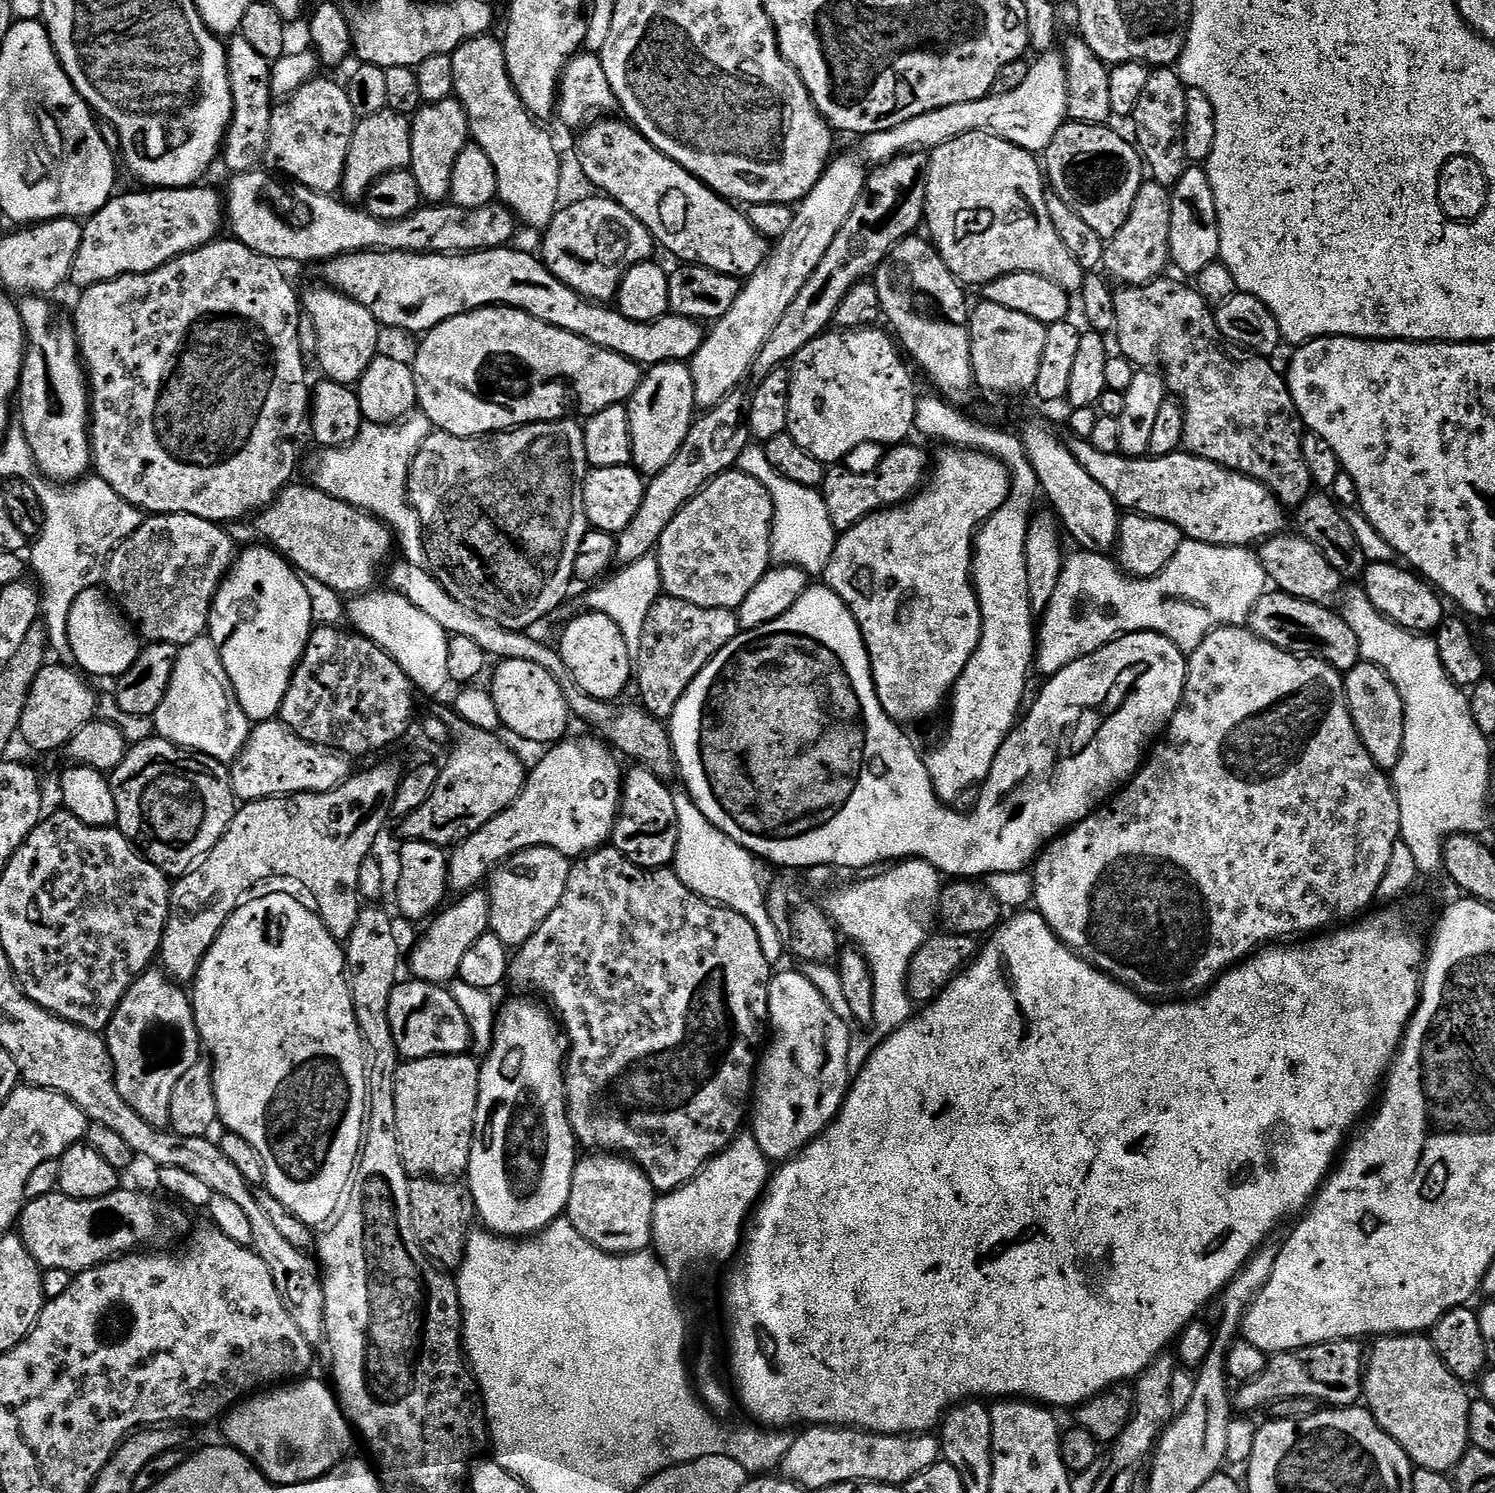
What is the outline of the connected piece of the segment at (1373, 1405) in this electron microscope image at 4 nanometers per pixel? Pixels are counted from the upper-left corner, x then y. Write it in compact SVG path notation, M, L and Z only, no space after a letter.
M1405 1334L1403 1336L1381 1336L1366 1356L1364 1373L1364 1394L1366 1407L1372 1417L1402 1446L1404 1453L1412 1459L1416 1468L1425 1468L1445 1474L1451 1473L1470 1451L1470 1410L1472 1400L1465 1385L1442 1362L1436 1346L1424 1334Z

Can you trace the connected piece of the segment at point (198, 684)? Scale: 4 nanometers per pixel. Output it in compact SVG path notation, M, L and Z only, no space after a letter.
M199 636L194 642L183 645L177 651L174 674L170 678L170 686L162 698L154 717L156 723L155 735L162 740L169 740L180 748L187 748L190 752L201 752L214 758L220 764L231 765L237 754L242 751L248 741L250 721L248 715L238 707L235 699L230 695L228 675L222 666L220 652L211 636Z

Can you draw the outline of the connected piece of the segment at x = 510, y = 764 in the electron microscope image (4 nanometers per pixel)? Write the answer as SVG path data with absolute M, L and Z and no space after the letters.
M459 718L453 721L453 724L450 724L450 732L454 740L457 740L456 749L449 754L448 761L442 764L440 777L430 798L426 798L426 802L422 802L422 806L418 806L414 814L403 817L401 824L404 825L400 828L405 841L421 840L427 844L436 844L445 850L470 838L478 830L482 830L486 822L490 822L495 816L502 814L502 810L510 807L520 796L526 779L526 764L524 768L523 762L499 740L496 732L478 730L478 726L470 726L470 722Z

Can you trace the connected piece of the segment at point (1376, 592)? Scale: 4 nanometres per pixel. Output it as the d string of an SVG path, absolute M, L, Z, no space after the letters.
M1369 563L1364 569L1362 587L1376 611L1382 613L1387 620L1395 622L1399 628L1405 628L1407 632L1432 634L1446 619L1445 601L1441 593L1433 588L1423 576L1399 563Z

